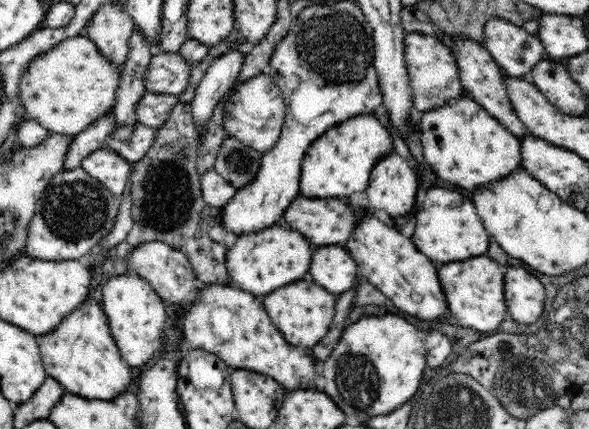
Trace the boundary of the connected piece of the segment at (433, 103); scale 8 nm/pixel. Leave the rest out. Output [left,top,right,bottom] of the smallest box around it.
[404,32,464,115]

